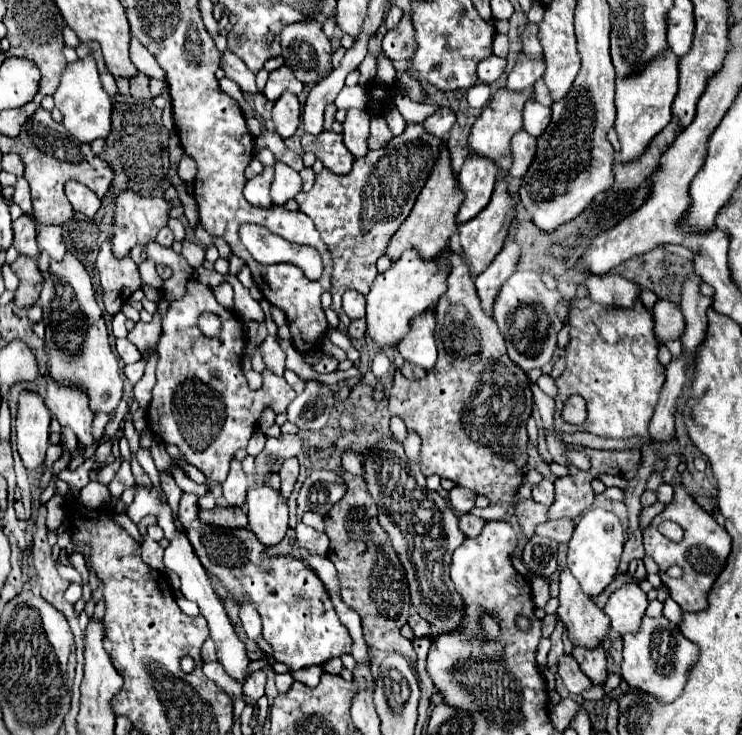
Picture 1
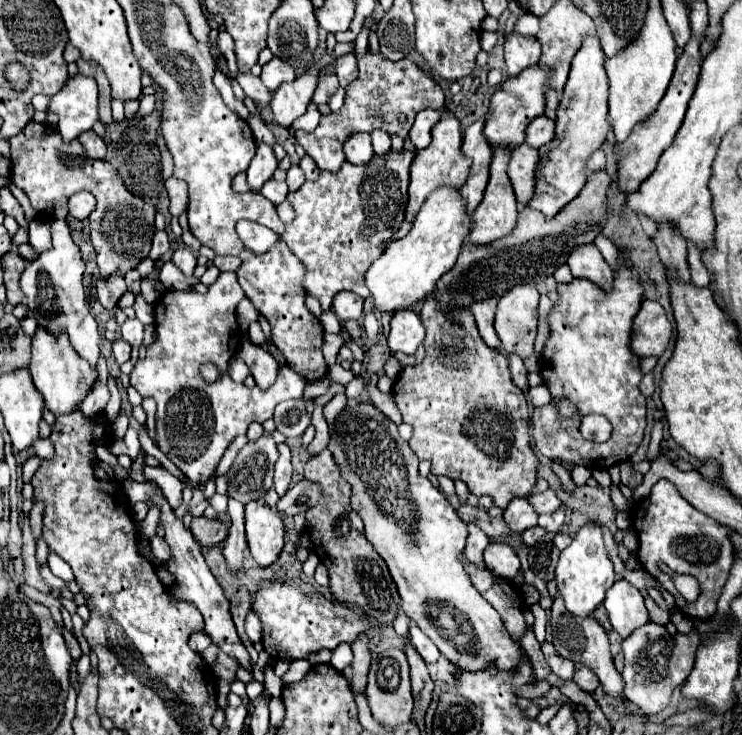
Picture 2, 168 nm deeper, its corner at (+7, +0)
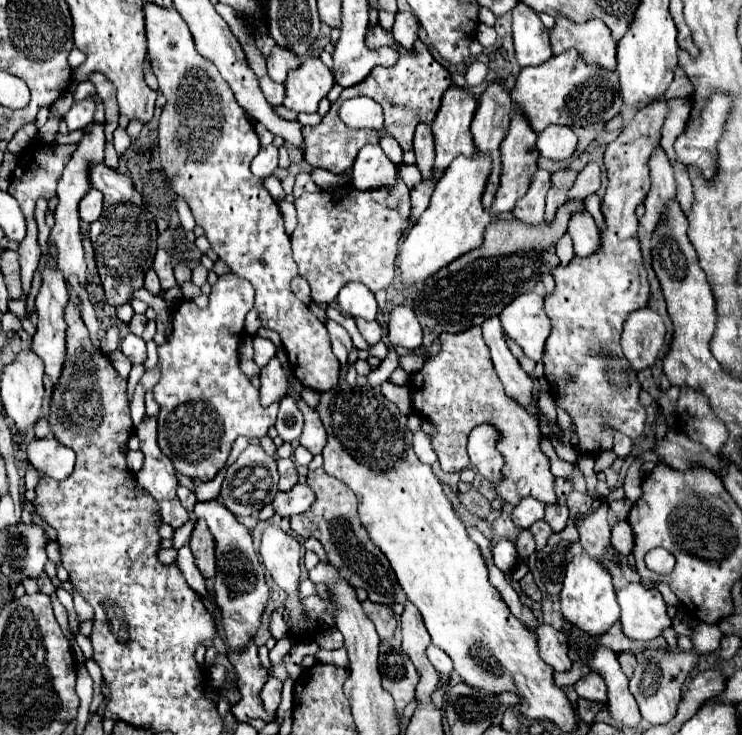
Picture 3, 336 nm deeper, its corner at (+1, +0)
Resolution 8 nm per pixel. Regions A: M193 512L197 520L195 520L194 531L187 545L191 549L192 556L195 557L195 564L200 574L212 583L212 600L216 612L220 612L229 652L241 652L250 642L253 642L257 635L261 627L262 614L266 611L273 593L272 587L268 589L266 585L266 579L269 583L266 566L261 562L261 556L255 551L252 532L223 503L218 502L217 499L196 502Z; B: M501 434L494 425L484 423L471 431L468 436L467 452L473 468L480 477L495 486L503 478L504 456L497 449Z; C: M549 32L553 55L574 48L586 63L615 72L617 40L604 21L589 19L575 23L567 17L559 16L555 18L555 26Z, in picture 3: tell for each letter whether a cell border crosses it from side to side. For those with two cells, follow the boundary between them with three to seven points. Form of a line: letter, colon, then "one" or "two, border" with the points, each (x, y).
A: two, border (197, 518), (201, 518), (206, 523), (213, 539), (214, 576), (211, 582)
B: one
C: one

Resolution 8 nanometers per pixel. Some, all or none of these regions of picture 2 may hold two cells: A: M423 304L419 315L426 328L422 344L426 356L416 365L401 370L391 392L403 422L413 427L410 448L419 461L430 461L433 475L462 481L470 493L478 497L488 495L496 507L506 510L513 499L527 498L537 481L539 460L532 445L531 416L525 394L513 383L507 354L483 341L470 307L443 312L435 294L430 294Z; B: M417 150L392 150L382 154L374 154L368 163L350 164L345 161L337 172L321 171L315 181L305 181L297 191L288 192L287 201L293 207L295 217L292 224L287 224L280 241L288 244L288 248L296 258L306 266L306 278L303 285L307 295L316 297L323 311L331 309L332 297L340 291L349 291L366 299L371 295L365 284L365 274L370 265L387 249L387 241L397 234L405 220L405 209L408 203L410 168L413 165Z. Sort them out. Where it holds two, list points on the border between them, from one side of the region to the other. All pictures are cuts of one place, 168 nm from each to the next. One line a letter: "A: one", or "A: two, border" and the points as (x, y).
A: one
B: one

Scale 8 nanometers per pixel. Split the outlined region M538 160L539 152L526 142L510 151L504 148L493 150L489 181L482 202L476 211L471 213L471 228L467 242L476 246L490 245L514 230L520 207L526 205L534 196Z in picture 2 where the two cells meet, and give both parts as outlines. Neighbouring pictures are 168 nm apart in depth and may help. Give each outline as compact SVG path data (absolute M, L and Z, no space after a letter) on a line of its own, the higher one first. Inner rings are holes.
M526 142L510 150L507 175L520 206L526 205L534 196L535 170L538 160L537 149Z
M504 148L493 150L493 157L489 170L489 181L484 191L484 198L476 211L471 213L471 228L467 242L476 246L490 245L502 237L508 236L516 226L520 204L507 175L510 151Z

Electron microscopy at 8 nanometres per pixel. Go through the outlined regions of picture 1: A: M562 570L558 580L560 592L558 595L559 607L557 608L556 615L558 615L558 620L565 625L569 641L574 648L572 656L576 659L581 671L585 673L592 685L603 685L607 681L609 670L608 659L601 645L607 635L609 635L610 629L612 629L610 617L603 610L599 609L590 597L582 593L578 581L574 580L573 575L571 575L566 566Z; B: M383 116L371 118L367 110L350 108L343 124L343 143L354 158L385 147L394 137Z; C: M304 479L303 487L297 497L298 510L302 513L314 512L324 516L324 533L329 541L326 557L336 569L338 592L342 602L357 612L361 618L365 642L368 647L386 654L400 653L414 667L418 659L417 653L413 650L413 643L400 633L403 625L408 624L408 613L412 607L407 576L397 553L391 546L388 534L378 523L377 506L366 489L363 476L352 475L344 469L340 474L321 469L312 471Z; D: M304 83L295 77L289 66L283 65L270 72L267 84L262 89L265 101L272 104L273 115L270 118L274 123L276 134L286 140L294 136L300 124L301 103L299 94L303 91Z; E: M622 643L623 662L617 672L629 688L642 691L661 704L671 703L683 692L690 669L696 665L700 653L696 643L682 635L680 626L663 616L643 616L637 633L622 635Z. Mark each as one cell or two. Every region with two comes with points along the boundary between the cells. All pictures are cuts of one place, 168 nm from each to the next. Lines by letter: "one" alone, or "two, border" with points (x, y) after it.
A: two, border (600, 646), (598, 645), (591, 649), (580, 646), (574, 648)
B: two, border (371, 118), (369, 120), (367, 140), (367, 146), (370, 149)
C: two, border (340, 474), (339, 476), (345, 486), (345, 492), (324, 516)
D: two, border (298, 96), (294, 92), (286, 90), (276, 101), (271, 103)
E: one

